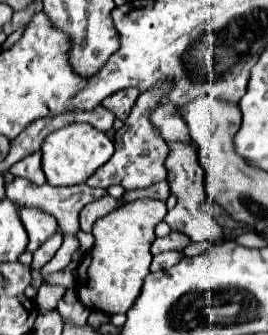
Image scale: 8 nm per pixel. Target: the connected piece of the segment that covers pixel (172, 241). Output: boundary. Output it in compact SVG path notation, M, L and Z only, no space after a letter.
M171 231L167 237L161 237L161 239L155 239L155 241L153 241L151 253L157 255L157 253L163 253L163 251L181 251L181 249L187 247L189 243L191 243L189 237L185 237L185 235L179 233L179 231Z

